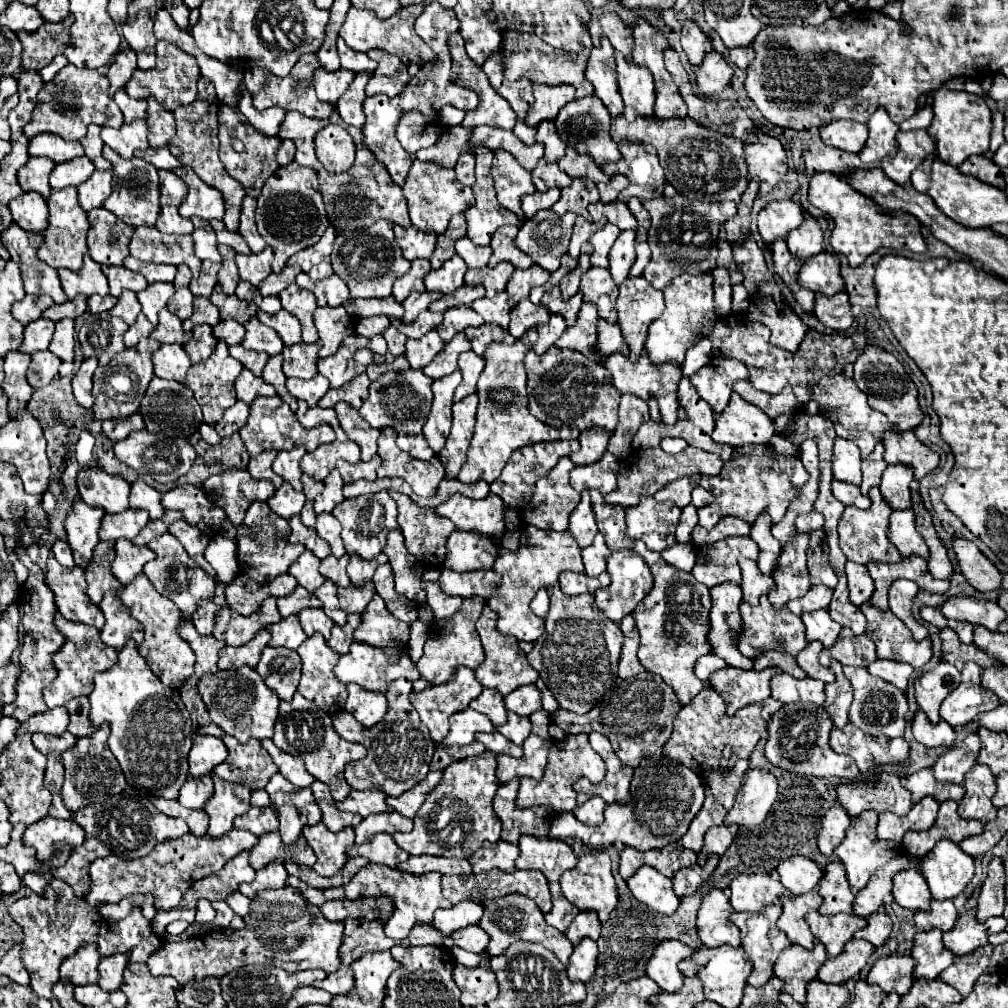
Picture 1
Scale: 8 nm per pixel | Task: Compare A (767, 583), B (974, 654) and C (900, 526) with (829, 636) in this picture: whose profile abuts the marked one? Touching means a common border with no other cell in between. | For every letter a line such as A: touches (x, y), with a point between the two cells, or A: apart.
A: apart
B: apart
C: apart

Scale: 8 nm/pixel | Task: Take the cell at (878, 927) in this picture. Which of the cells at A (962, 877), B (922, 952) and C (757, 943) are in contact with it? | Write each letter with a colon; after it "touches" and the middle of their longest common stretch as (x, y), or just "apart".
A: apart
B: apart
C: apart

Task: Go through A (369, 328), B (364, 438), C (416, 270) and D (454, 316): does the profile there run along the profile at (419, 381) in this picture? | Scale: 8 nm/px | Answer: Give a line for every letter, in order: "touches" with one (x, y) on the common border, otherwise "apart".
A: apart
B: touches (367, 421)
C: apart
D: apart

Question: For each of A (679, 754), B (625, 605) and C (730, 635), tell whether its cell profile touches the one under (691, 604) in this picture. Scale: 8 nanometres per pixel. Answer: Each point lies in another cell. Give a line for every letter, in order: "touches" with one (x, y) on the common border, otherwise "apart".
A: touches (693, 697)
B: touches (651, 574)
C: touches (708, 621)

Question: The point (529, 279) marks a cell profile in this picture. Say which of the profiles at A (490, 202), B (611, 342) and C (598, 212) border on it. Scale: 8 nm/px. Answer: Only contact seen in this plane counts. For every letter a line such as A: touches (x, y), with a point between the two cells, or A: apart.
A: apart
B: apart
C: apart

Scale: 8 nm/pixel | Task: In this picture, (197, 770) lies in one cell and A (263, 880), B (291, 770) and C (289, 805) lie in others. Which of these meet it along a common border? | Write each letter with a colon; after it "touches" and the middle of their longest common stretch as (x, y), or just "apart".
A: apart
B: apart
C: apart

